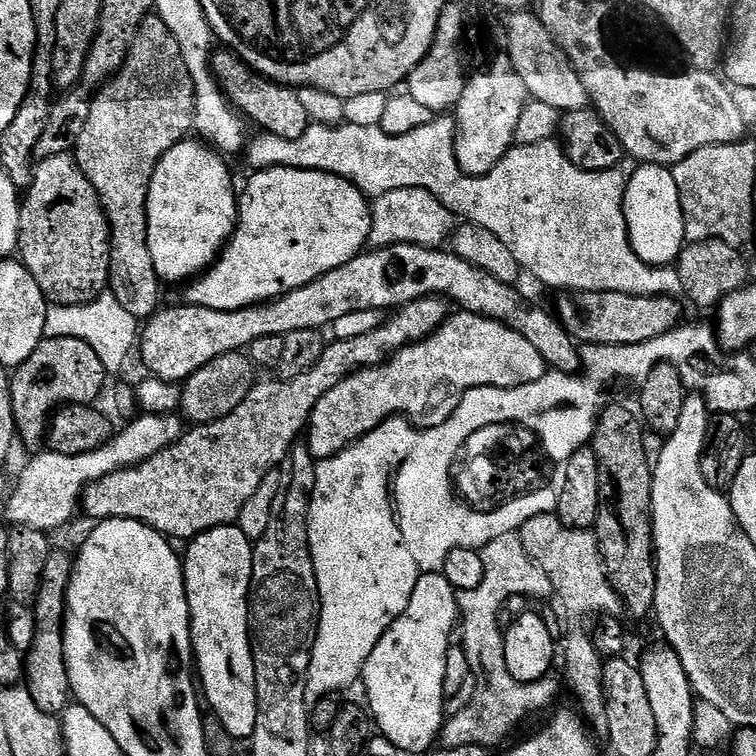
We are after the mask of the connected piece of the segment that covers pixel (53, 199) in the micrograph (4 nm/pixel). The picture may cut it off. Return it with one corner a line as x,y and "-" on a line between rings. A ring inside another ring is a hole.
54,154
54,158
46,158
35,165
32,174
32,185
23,193
20,206
20,246
18,256
25,267
28,268
30,274
37,280
38,286
41,287
42,294
49,305
78,306
79,304
92,303
103,295
109,287
112,274
112,232
108,228
108,219
104,213
103,206
100,205
98,194
90,182
90,178
86,178
86,174
78,166
75,155

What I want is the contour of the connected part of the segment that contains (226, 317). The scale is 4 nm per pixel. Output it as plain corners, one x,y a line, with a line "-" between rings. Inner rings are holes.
394,244
372,248
355,256
346,266
338,266
310,282
290,290
277,300
251,304
249,308
227,312
181,303
180,308
161,307
143,325
138,340
138,356
144,359
151,375
157,380
183,382
206,362
214,362
222,354
251,349
258,338
270,335
292,336
296,332
320,332
331,329
338,318
354,314
354,310
395,310
427,296
442,296
463,311
489,316
515,329
542,354
545,365
553,372
579,373
582,368
581,345
568,333
559,315
547,312
538,305
528,305
519,287
478,270
470,262
443,247
424,247
418,244

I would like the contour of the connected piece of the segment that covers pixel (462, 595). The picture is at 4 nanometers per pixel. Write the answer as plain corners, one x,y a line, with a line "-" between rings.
511,532
502,534
485,544
480,550
484,562
484,578
482,583
474,591
461,590
456,596
458,618
460,621
460,644
468,655
469,661
482,669
485,678
482,684
478,685
472,698
454,715
452,713
445,719
444,728
441,732
441,743
443,747
458,749
460,746
482,745
487,748
494,748
504,741
510,732
532,712
544,709
550,705
562,688
562,680
559,675
549,674
541,682
528,684
519,682
514,678
508,664
506,663
505,638
500,624
500,612
506,602
514,594
526,594
530,598
549,598
553,595
554,588
550,578
542,568
538,567
533,559
527,554
519,533

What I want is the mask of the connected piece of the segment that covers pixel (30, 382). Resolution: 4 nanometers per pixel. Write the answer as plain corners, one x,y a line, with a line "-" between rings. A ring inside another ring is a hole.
47,337
38,345
37,349
24,361
24,364
15,369
11,377
14,422
19,439
30,447
39,449
40,443
45,443
46,433
50,428
50,417
56,409
66,404
92,404
100,396
104,388
106,371
95,350
85,340
76,337

